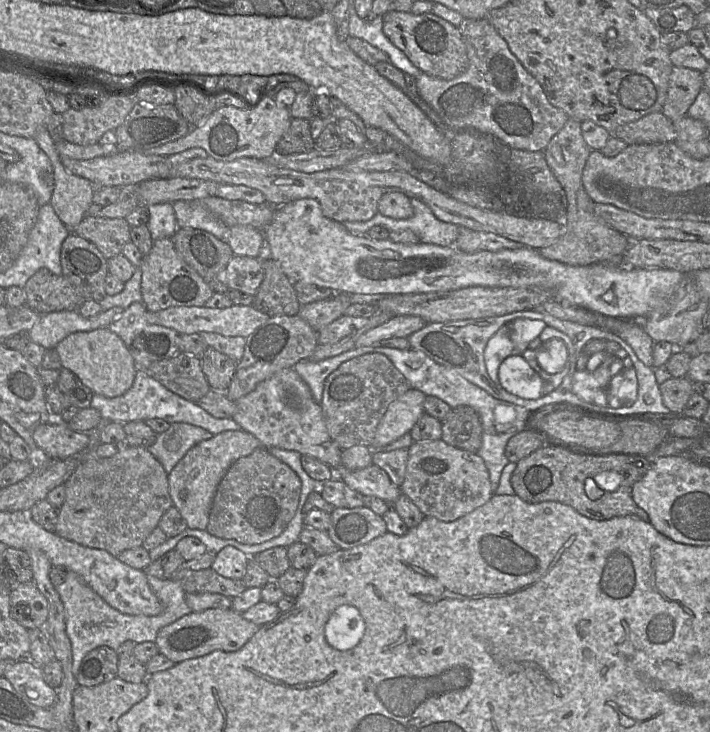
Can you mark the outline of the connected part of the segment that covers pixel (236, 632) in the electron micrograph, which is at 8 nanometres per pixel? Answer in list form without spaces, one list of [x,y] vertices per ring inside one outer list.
[[[208,609],[191,612],[162,628],[155,640],[159,653],[173,662],[205,656],[215,650],[234,652],[241,649],[259,630],[260,626],[246,620],[233,609]]]

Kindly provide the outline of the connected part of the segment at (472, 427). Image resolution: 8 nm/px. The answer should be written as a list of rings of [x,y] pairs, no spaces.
[[[469,406],[453,408],[441,421],[442,438],[449,446],[477,454],[482,446],[482,422]]]

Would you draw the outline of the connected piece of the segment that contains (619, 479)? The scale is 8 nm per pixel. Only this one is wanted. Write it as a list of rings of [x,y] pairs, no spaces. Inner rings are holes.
[[[544,446],[516,463],[511,485],[515,494],[528,503],[560,502],[594,520],[630,517],[649,522],[648,514],[633,501],[631,491],[633,485],[650,469],[652,459],[641,455],[615,453],[606,456],[584,456]],[[587,478],[592,478],[599,484],[599,489],[603,491],[600,498],[591,500],[586,495]]]

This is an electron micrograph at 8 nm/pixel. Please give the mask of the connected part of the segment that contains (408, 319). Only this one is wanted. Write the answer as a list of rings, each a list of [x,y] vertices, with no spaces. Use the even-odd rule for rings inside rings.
[[[394,316],[384,324],[361,335],[355,343],[355,348],[371,346],[390,338],[408,338],[411,334],[421,330],[426,324],[418,316]]]

